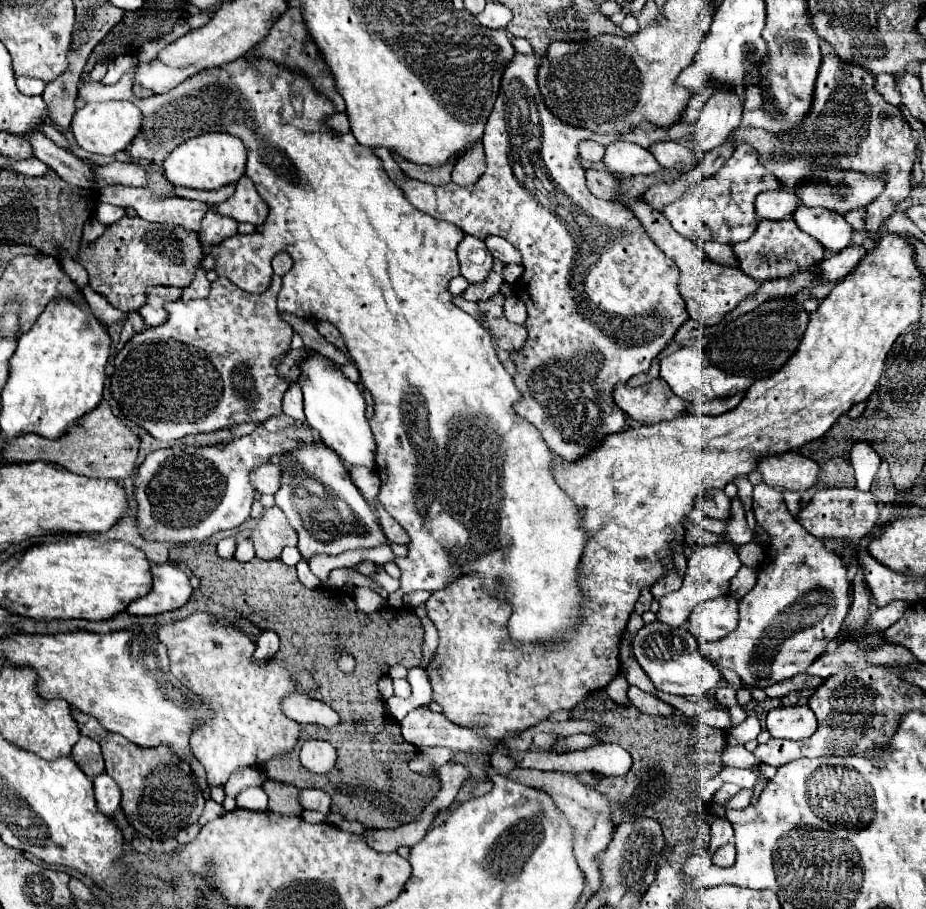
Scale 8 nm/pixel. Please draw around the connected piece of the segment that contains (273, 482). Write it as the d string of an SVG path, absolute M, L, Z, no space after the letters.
M266 463L266 465L260 465L260 467L252 469L250 471L250 483L258 493L274 495L278 491L278 485L280 485L280 469L278 469L278 465Z

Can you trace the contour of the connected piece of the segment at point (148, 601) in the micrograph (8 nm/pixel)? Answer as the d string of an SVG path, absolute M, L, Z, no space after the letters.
M172 563L152 565L152 589L146 597L132 601L126 611L130 615L158 615L180 609L192 595L188 577Z

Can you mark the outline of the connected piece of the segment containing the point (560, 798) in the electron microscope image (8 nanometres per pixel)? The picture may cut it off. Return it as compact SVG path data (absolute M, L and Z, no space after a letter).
M512 769L504 777L514 779L518 783L522 783L522 785L530 785L530 787L534 787L538 791L550 793L552 801L566 815L568 823L574 825L574 839L576 839L574 841L574 855L576 855L576 861L578 861L580 869L586 875L586 881L588 881L590 889L596 891L598 885L600 885L600 871L598 871L598 865L596 865L596 855L608 847L608 841L612 839L612 831L614 831L612 821L610 821L610 803L608 803L608 799L602 793L594 791L592 787L582 785L576 779L576 775L572 775L572 773L552 773L552 771L536 771L536 769Z

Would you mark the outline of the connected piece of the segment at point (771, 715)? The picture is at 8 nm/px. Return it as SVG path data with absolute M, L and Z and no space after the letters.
M782 705L768 711L766 727L772 737L800 741L814 735L818 721L808 705Z

